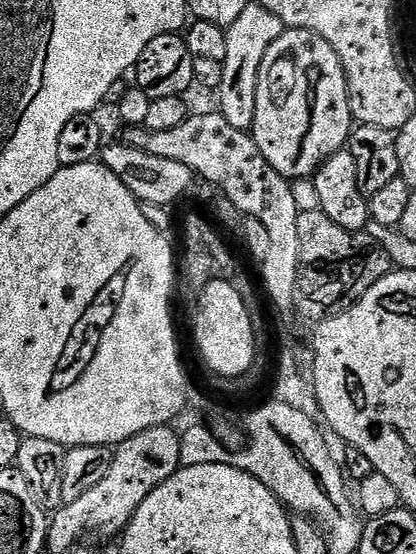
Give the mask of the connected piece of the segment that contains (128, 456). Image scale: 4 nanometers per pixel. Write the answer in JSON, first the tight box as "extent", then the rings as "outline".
{"extent":[47,425,181,538],"outline":[[[172,425],[152,426],[135,436],[131,436],[126,442],[120,443],[113,451],[113,462],[110,470],[98,483],[85,488],[76,499],[68,504],[62,505],[63,508],[57,515],[52,515],[51,525],[48,527],[47,534],[53,538],[81,538],[84,534],[114,534],[120,535],[129,521],[135,516],[139,504],[155,492],[163,480],[167,480],[176,470],[181,469],[181,436]]]}

